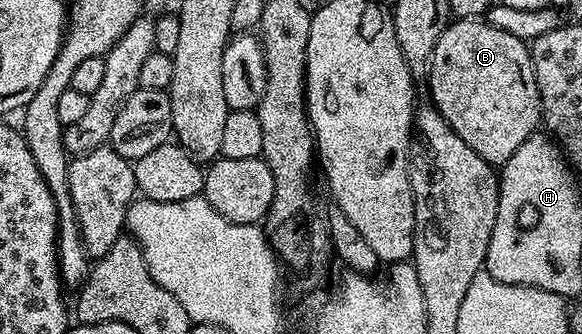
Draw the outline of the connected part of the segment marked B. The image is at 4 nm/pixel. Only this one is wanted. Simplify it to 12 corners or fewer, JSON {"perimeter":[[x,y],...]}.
{"perimeter":[[456,18],[426,86],[503,166],[542,120],[529,45]]}

